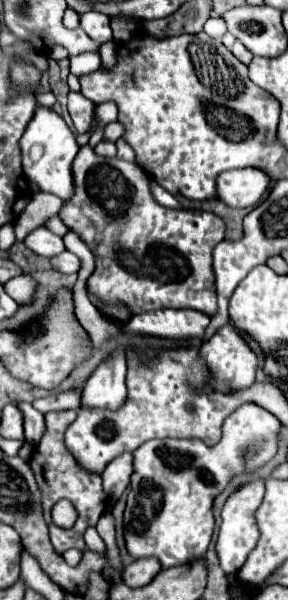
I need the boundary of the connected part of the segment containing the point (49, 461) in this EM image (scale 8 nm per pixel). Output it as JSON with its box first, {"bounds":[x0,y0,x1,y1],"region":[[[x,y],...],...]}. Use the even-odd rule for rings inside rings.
{"bounds":[30,411,108,553],"region":[[[50,411],[50,413],[46,413],[46,435],[36,445],[34,455],[30,459],[32,469],[36,473],[40,473],[38,485],[40,485],[40,491],[44,495],[44,499],[42,499],[44,519],[46,519],[48,529],[50,529],[50,543],[54,545],[54,549],[58,553],[64,553],[66,549],[72,549],[72,547],[82,549],[82,551],[86,549],[82,535],[84,535],[86,527],[98,523],[102,511],[106,511],[106,499],[108,499],[108,495],[102,489],[102,477],[82,469],[64,445],[64,431],[74,419],[76,419],[76,411]],[[60,499],[68,499],[74,505],[74,509],[78,511],[78,521],[70,529],[60,529],[50,519],[50,511],[52,511],[54,503],[58,503]]]}

